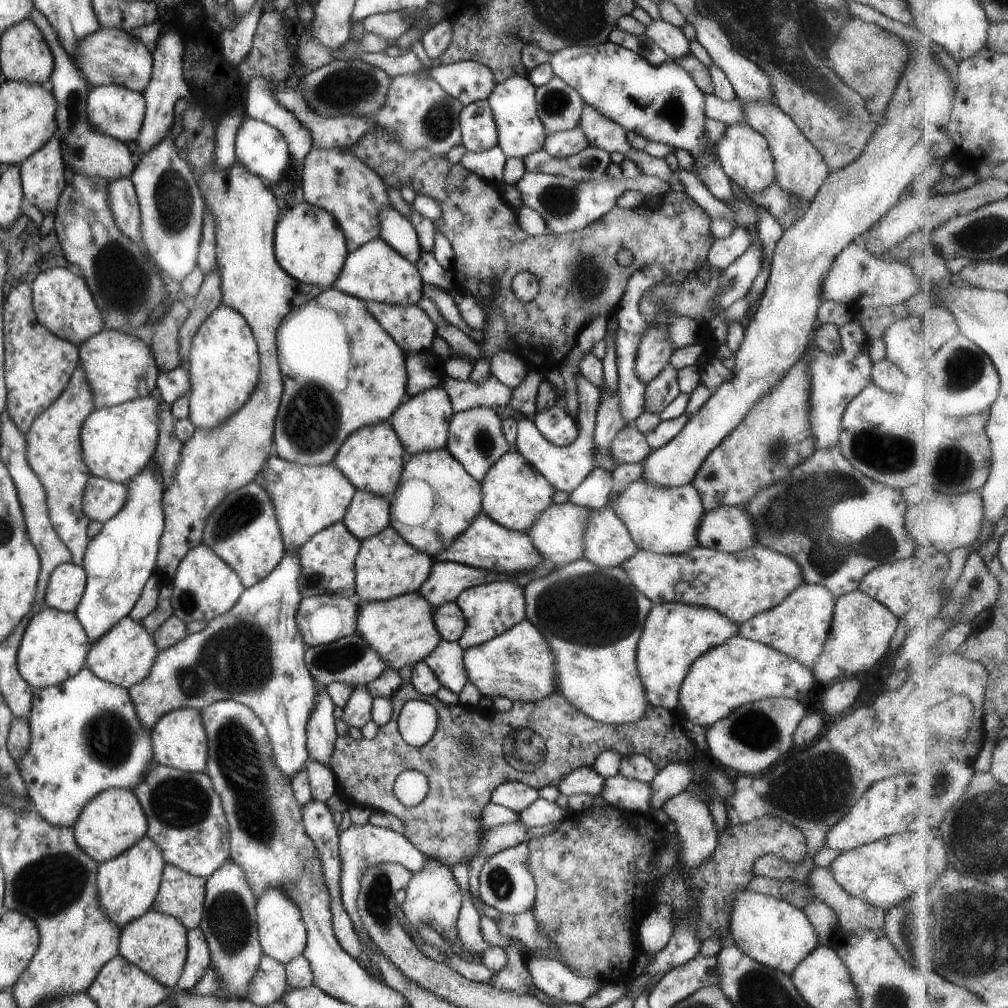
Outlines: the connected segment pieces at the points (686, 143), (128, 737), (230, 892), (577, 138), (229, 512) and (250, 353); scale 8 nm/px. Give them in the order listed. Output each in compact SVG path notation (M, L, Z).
M608 40L593 46L565 47L553 54L549 64L554 75L574 88L586 104L627 132L686 150L694 158L710 148L718 158L716 144L710 142L705 132L705 94L674 60L654 65L636 52Z
M84 667L76 676L56 686L33 689L29 718L30 744L26 754L15 762L28 788L32 809L52 826L70 828L76 824L84 804L108 788L131 791L144 780L146 770L154 766L151 730L144 732L128 689L98 678Z
M229 858L207 878L204 914L199 926L206 936L211 964L220 984L215 996L226 1000L244 998L263 955L256 918L256 898L244 870Z
M578 126L568 131L548 133L543 150L554 158L566 158L584 150L588 145L590 145L588 138Z
M254 480L228 493L205 521L202 544L228 564L245 587L268 578L280 564L285 546L267 489Z
M220 305L202 322L202 326L192 336L188 374L191 385L188 392L189 419L196 428L212 430L224 424L232 414L236 414L246 404L246 400L252 396L252 390L258 384L260 352L258 352L258 344L250 325L239 312L228 306Z

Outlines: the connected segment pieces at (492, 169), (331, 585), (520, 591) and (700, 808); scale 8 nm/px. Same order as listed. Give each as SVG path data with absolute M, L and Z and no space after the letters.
M494 146L490 150L479 153L467 151L462 156L460 163L466 170L499 184L502 181L504 165L508 159L499 146Z
M338 521L321 531L316 532L306 544L298 549L300 555L300 596L337 594L350 598L356 594L355 560L360 550L361 540L358 540L344 524Z
M494 580L467 588L456 597L455 603L460 607L466 619L466 628L458 640L463 650L480 646L526 619L524 587L511 581Z
M692 789L682 790L666 801L662 810L668 814L672 822L676 824L677 834L680 836L680 852L678 852L678 862L682 864L684 872L690 874L690 870L696 870L698 866L704 864L716 850L718 844L718 832L714 826L714 818L710 814L709 806L700 802Z

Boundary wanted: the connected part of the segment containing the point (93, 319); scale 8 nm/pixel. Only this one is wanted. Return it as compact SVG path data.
M52 267L42 271L31 284L34 312L42 326L52 334L68 340L77 347L87 338L105 328L102 312L98 310L85 279L66 267Z

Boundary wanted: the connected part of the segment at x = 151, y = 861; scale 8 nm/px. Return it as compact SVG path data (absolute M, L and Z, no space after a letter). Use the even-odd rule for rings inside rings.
M148 836L138 840L132 848L120 853L120 856L99 864L96 882L100 906L118 928L123 929L128 922L152 909L165 866L160 848Z

